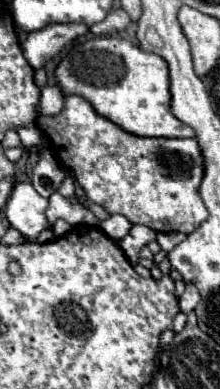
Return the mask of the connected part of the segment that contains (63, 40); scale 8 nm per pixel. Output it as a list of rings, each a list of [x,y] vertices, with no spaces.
[[[47,24],[27,36],[23,44],[23,54],[33,70],[39,70],[47,60],[51,60],[59,50],[73,38],[87,32],[85,24]]]

